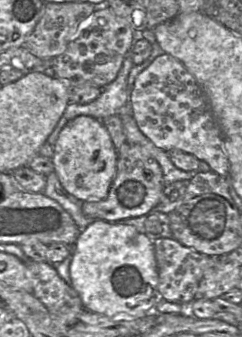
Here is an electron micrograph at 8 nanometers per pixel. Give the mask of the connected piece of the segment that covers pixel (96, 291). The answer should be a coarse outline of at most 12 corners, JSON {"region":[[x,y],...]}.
{"region":[[95,220],[73,245],[85,309],[142,318],[161,300],[153,242]]}

